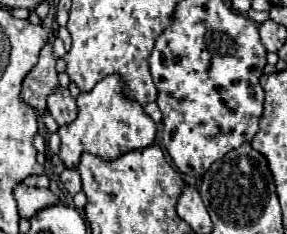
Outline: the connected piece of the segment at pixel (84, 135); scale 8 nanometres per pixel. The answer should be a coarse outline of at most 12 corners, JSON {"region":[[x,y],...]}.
{"region":[[120,74],[76,98],[60,126],[66,168],[154,144],[154,120]]}

